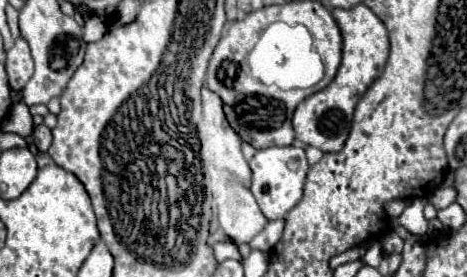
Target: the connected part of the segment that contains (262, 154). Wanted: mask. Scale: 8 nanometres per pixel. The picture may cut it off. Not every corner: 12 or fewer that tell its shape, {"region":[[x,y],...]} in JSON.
{"region":[[297,146],[257,150],[251,192],[267,220],[301,200],[309,170]]}

